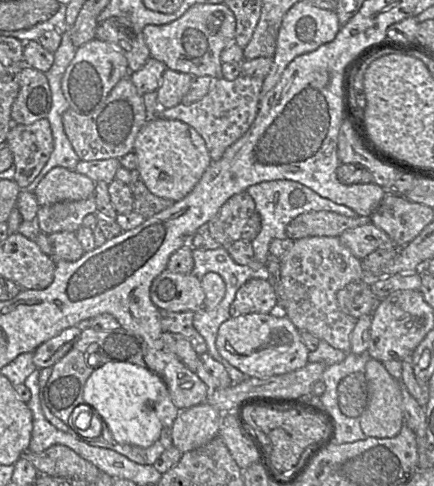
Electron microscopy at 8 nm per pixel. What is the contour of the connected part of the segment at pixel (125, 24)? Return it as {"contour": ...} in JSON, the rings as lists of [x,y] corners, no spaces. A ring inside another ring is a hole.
{"contour":[[[113,16],[98,23],[95,38],[121,51],[128,61],[129,71],[135,72],[150,58],[142,29],[125,17]]]}

